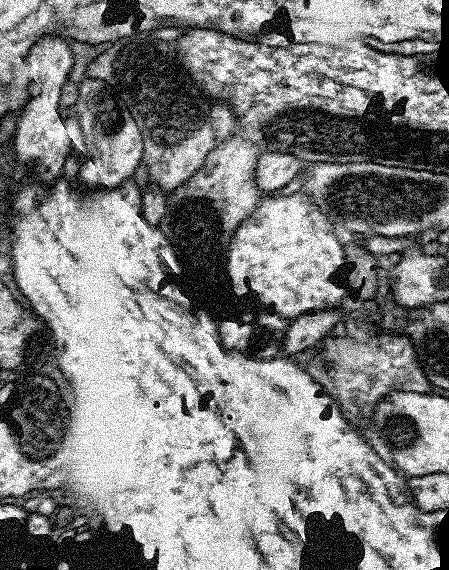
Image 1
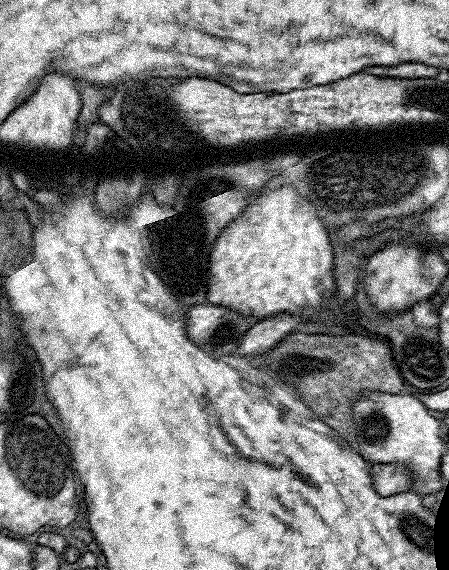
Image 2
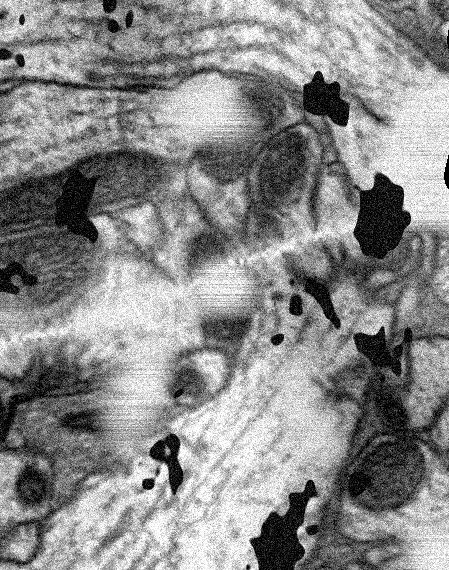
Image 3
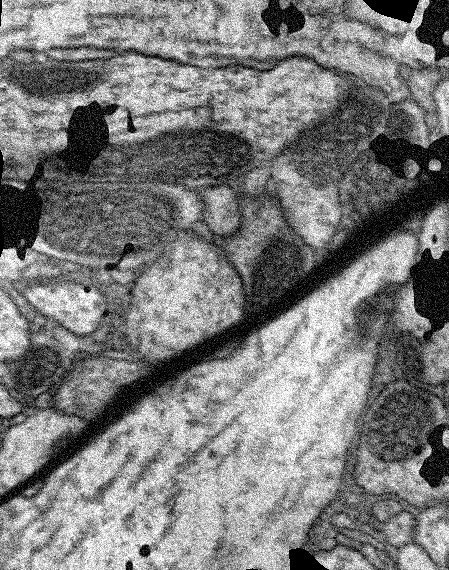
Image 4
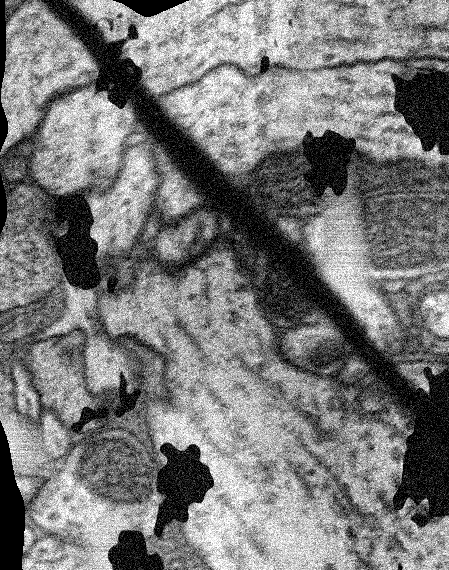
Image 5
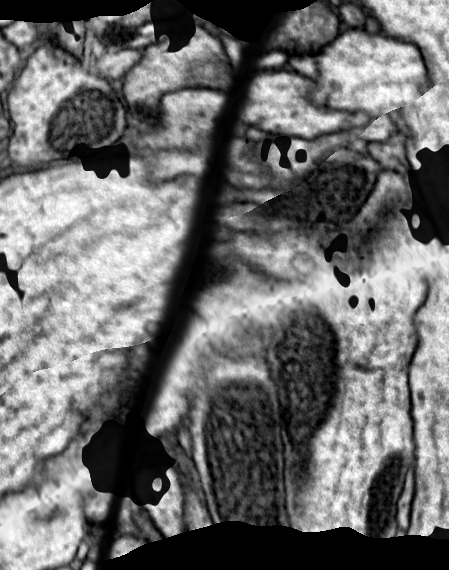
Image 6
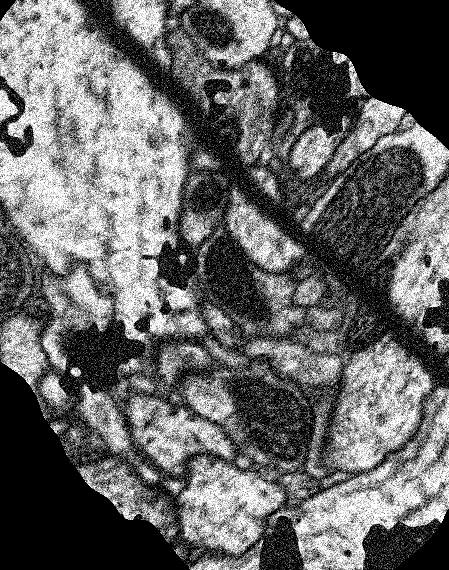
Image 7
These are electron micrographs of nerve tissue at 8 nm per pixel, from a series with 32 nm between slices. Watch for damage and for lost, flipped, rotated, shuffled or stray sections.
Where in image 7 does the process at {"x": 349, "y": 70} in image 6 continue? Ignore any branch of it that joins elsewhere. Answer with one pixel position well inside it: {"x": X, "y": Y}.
{"x": 220, "y": 507}

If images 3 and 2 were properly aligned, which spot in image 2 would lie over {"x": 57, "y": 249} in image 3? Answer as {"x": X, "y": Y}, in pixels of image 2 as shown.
{"x": 332, "y": 165}

